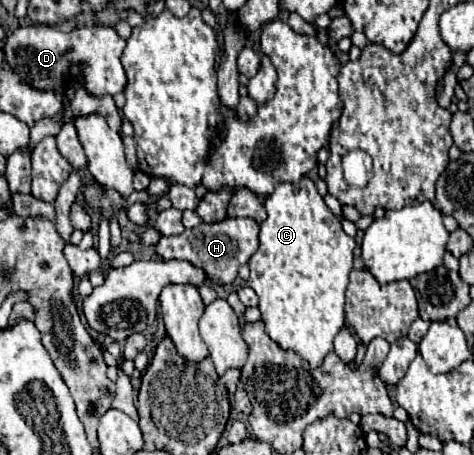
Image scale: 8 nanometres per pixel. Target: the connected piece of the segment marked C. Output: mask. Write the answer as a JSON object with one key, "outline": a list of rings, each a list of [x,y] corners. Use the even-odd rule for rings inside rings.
{"outline":[[[303,177],[299,189],[295,191],[291,183],[281,183],[275,187],[273,195],[265,201],[267,219],[261,223],[259,249],[249,259],[251,279],[249,287],[259,297],[259,311],[265,323],[267,335],[283,349],[293,351],[305,359],[313,369],[317,369],[325,355],[333,351],[335,335],[345,327],[345,289],[349,283],[349,271],[353,267],[355,239],[351,239],[343,229],[339,219],[323,203],[317,187],[311,179]]]}

